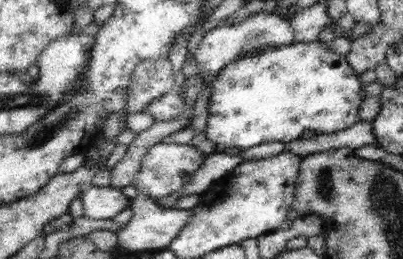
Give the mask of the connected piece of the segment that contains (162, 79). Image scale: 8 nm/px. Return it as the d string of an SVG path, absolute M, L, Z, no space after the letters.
M167 57L139 61L131 75L125 111L141 113L147 103L172 92L175 72Z

